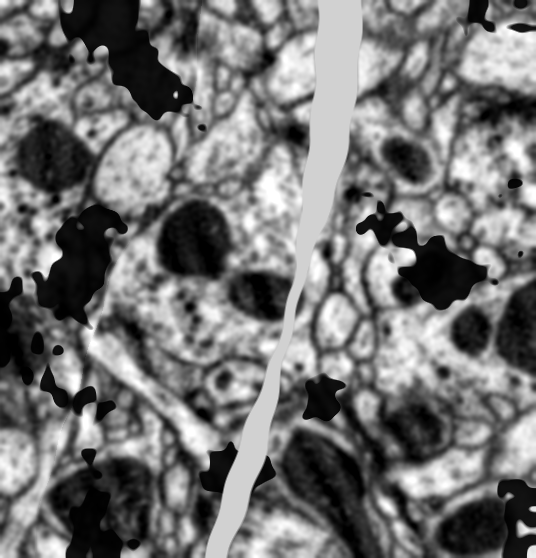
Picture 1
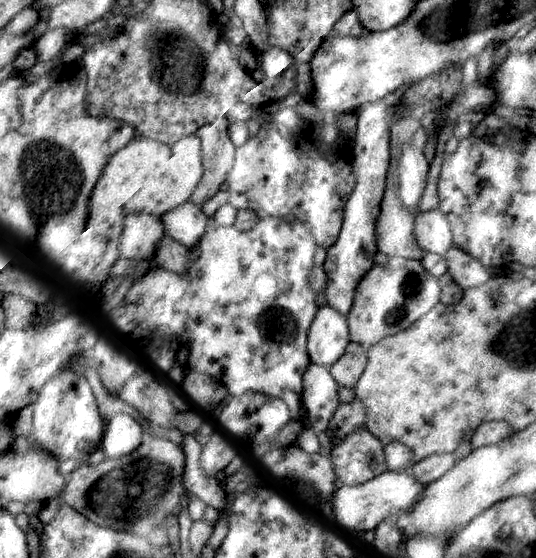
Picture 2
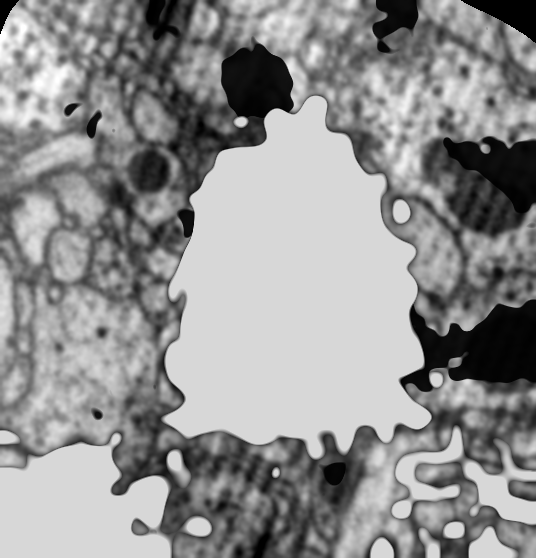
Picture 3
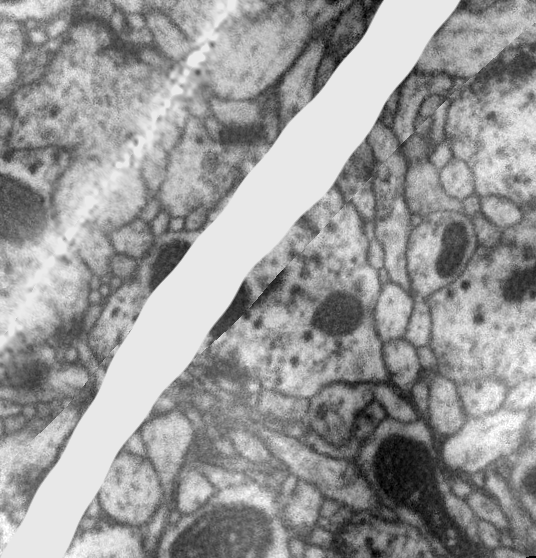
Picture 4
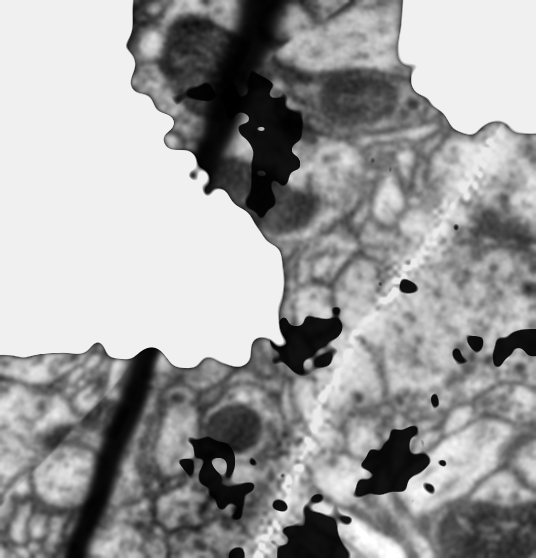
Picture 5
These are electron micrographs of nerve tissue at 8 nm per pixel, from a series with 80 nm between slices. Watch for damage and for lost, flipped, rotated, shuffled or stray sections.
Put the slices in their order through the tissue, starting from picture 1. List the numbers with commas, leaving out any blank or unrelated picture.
1, 4, 2, 3, 5

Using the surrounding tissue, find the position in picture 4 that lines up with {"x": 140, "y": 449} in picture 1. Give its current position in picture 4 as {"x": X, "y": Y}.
{"x": 254, "y": 489}

